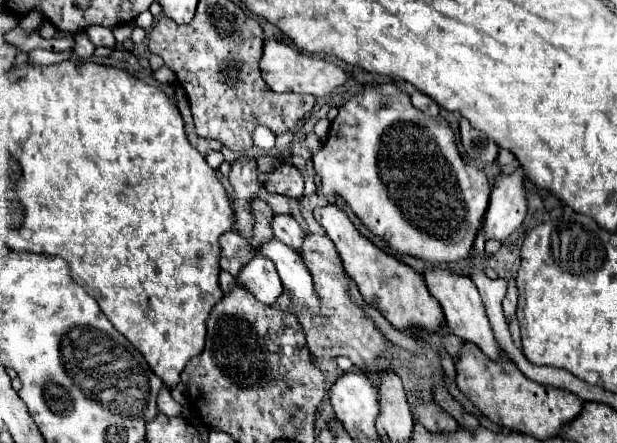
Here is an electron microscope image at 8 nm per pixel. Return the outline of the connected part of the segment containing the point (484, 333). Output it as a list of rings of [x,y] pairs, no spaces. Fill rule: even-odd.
[[[438,268],[426,270],[424,272],[424,280],[428,284],[430,294],[440,302],[440,306],[444,310],[448,332],[460,336],[466,342],[476,344],[490,360],[496,362],[498,356],[500,356],[500,346],[494,340],[492,328],[490,328],[488,318],[486,318],[486,312],[484,312],[484,304],[482,304],[480,292],[474,286],[474,282],[470,278],[466,278],[466,276],[458,276],[458,274],[452,274],[448,270],[438,270]]]

